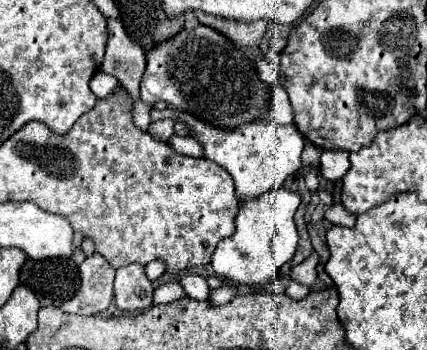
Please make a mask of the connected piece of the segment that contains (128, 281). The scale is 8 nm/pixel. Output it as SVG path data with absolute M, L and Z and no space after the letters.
M126 265L116 271L114 303L120 311L134 313L152 307L152 283L142 265Z

